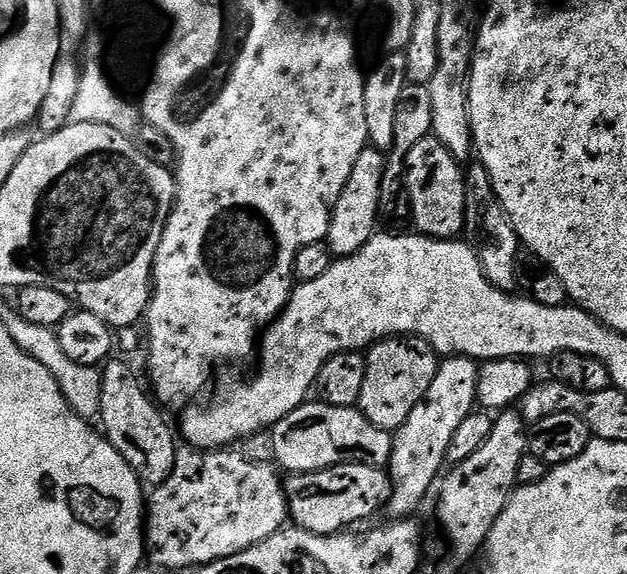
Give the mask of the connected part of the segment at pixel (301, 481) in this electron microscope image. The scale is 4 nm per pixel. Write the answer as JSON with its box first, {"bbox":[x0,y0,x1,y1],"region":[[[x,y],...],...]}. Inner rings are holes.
{"bbox":[284,464,392,536],"region":[[[339,464],[326,470],[294,472],[284,480],[288,514],[297,528],[319,536],[343,533],[351,524],[368,520],[387,505],[392,497],[392,477],[383,467],[374,464]]]}

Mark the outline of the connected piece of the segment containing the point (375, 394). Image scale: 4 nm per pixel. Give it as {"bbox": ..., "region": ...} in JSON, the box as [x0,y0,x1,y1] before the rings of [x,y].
{"bbox":[359,338,442,430],"region":[[[389,338],[367,349],[368,370],[366,386],[362,386],[359,409],[374,426],[398,430],[410,418],[410,410],[424,401],[430,382],[442,363],[441,357],[427,340],[419,338]]]}

